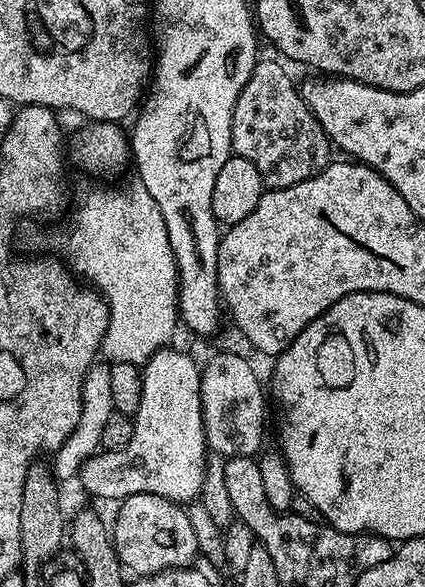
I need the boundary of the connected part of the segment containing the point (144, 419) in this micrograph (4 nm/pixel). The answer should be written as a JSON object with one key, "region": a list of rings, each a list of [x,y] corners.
{"region":[[[163,348],[158,350],[141,367],[142,391],[140,408],[132,416],[134,435],[124,448],[102,450],[87,459],[78,471],[77,481],[94,498],[121,500],[137,494],[164,496],[179,504],[190,504],[202,493],[205,462],[208,453],[205,440],[204,420],[201,408],[201,374],[199,363],[194,363],[182,350]]]}

